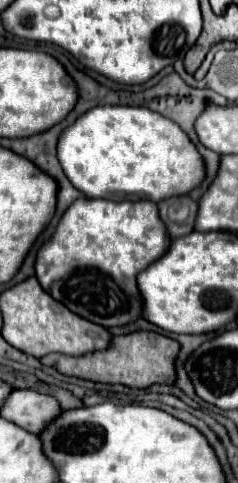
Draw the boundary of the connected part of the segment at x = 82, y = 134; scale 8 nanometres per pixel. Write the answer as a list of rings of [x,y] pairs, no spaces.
[[[97,106],[77,118],[59,138],[57,156],[71,184],[87,198],[127,200],[129,196],[141,200],[167,200],[171,196],[185,196],[197,188],[205,178],[205,162],[189,136],[169,118],[143,106]]]

